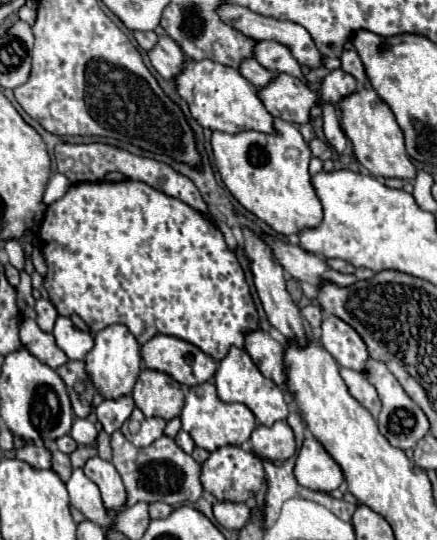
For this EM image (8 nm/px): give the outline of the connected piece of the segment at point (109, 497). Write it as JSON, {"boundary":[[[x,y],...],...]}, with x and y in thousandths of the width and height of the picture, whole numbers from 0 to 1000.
{"boundary":[[[217,843],[217,846],[199,850],[199,857],[190,861],[190,872],[213,894],[222,894],[240,943],[254,943],[254,946],[286,943],[286,902],[277,894],[277,883],[272,883],[268,869],[259,865],[259,857]]]}

